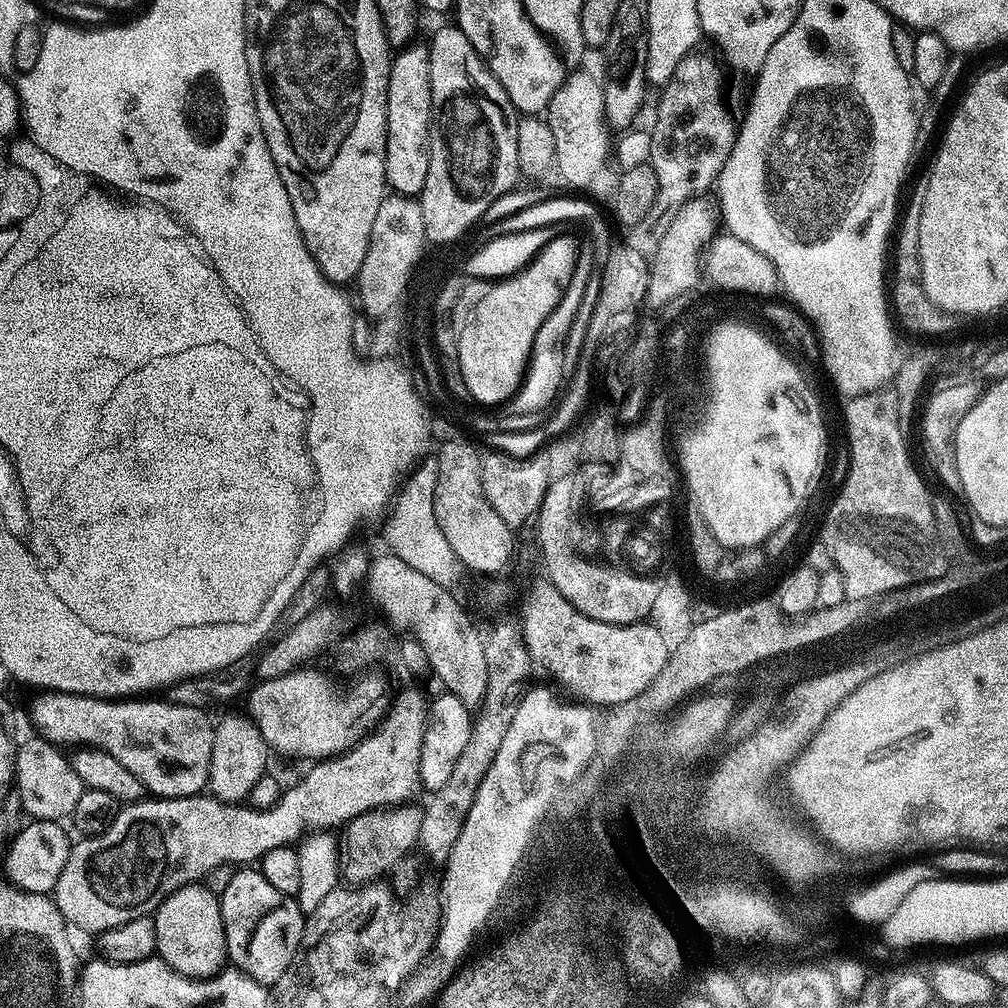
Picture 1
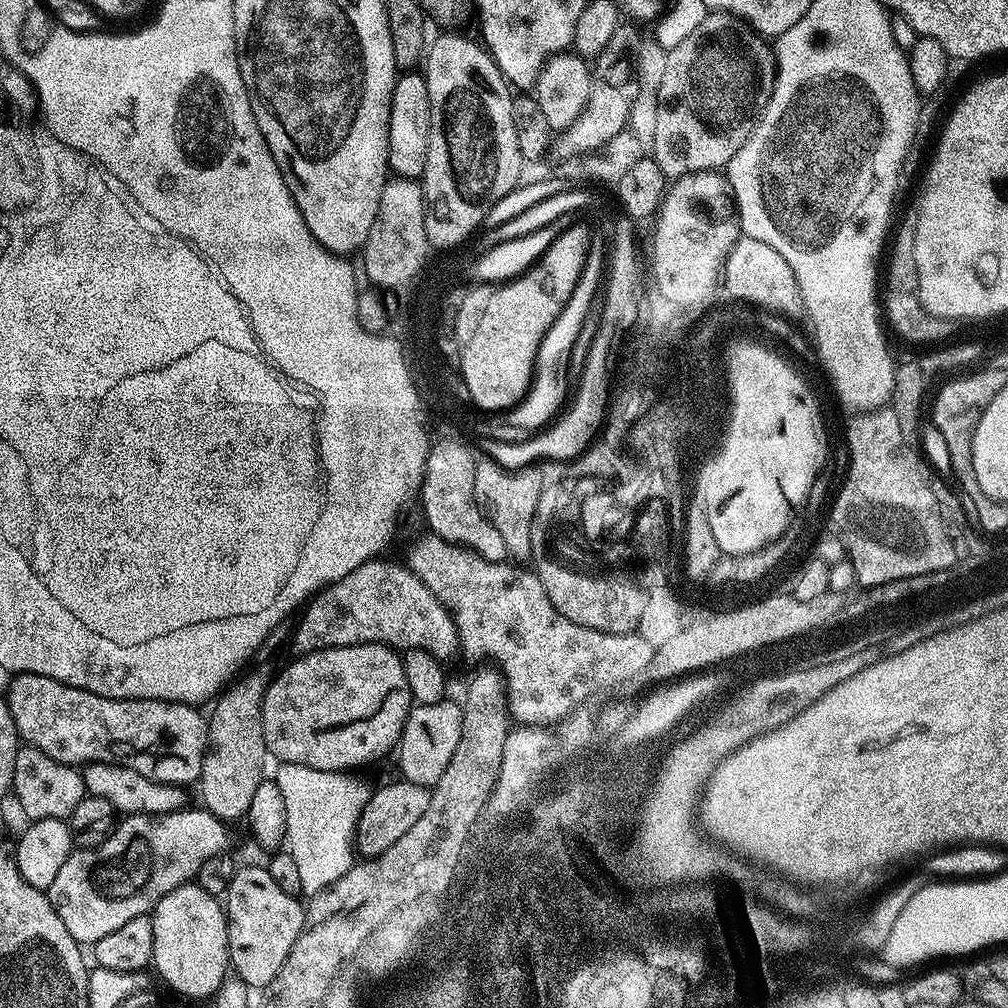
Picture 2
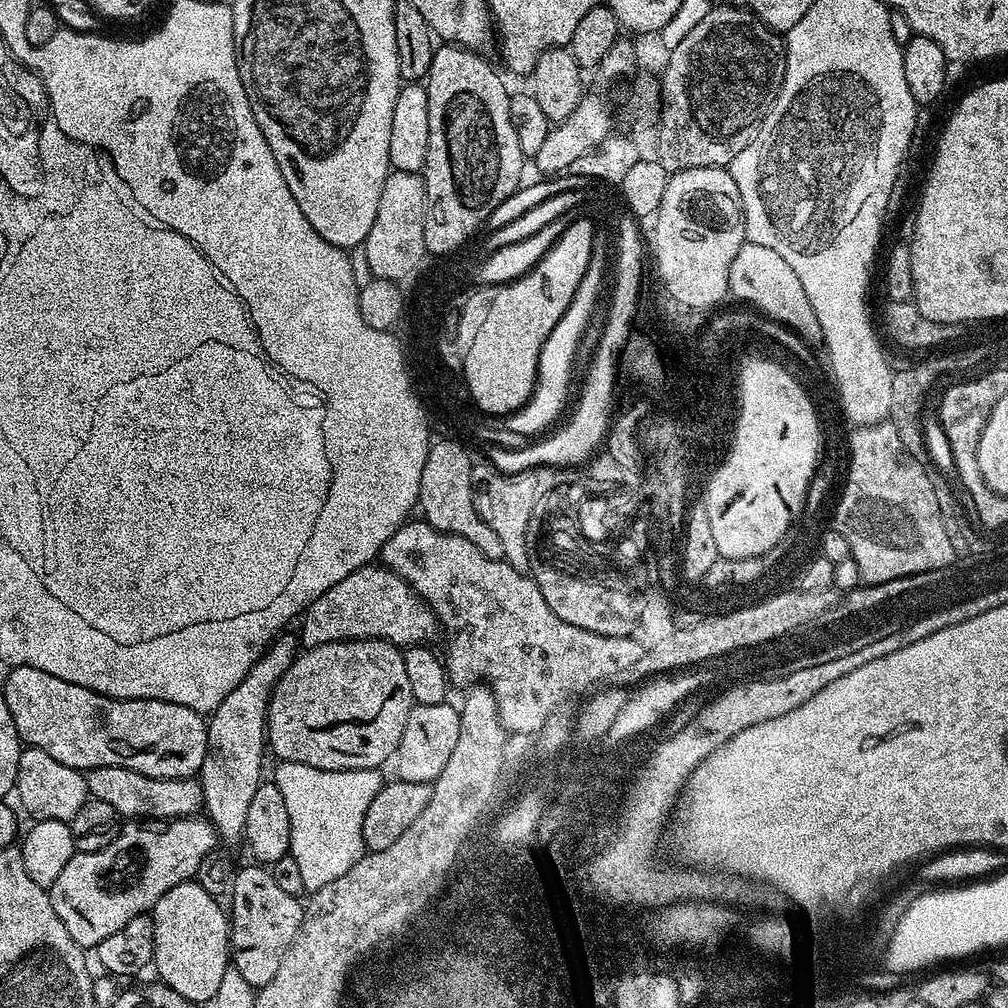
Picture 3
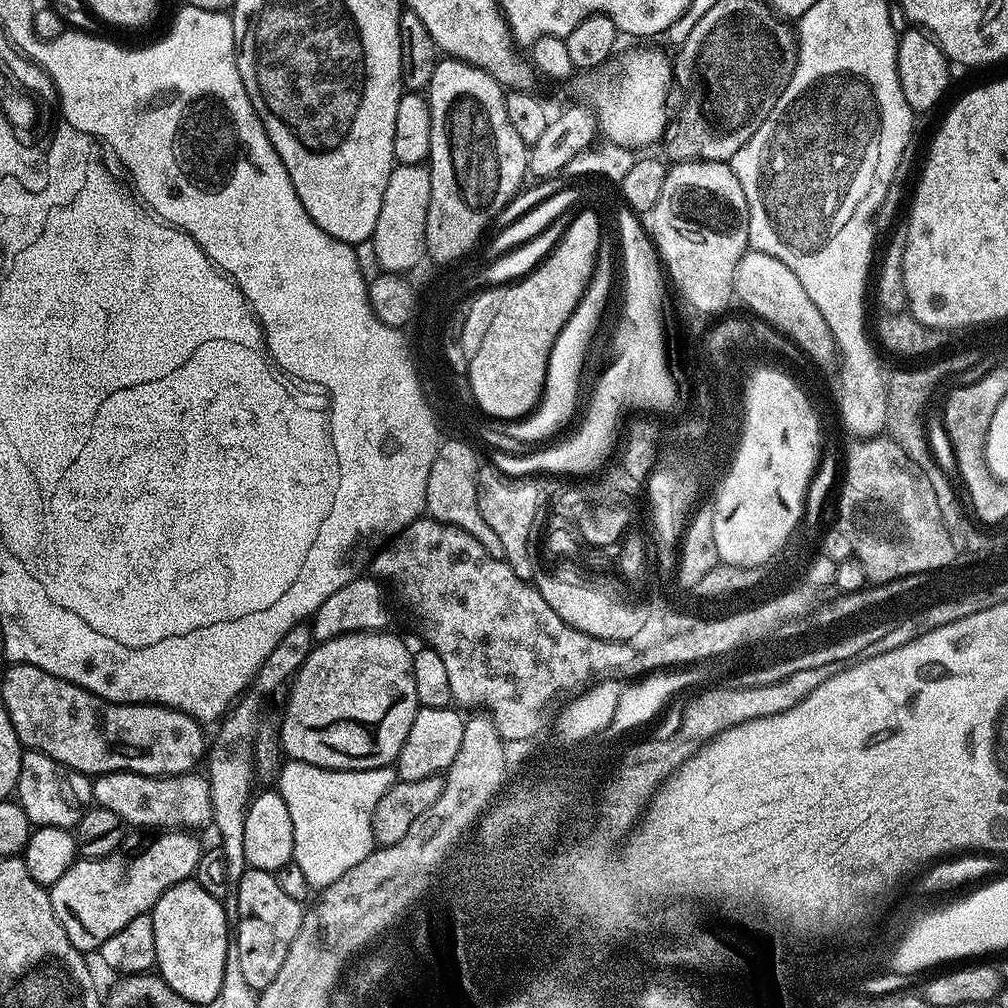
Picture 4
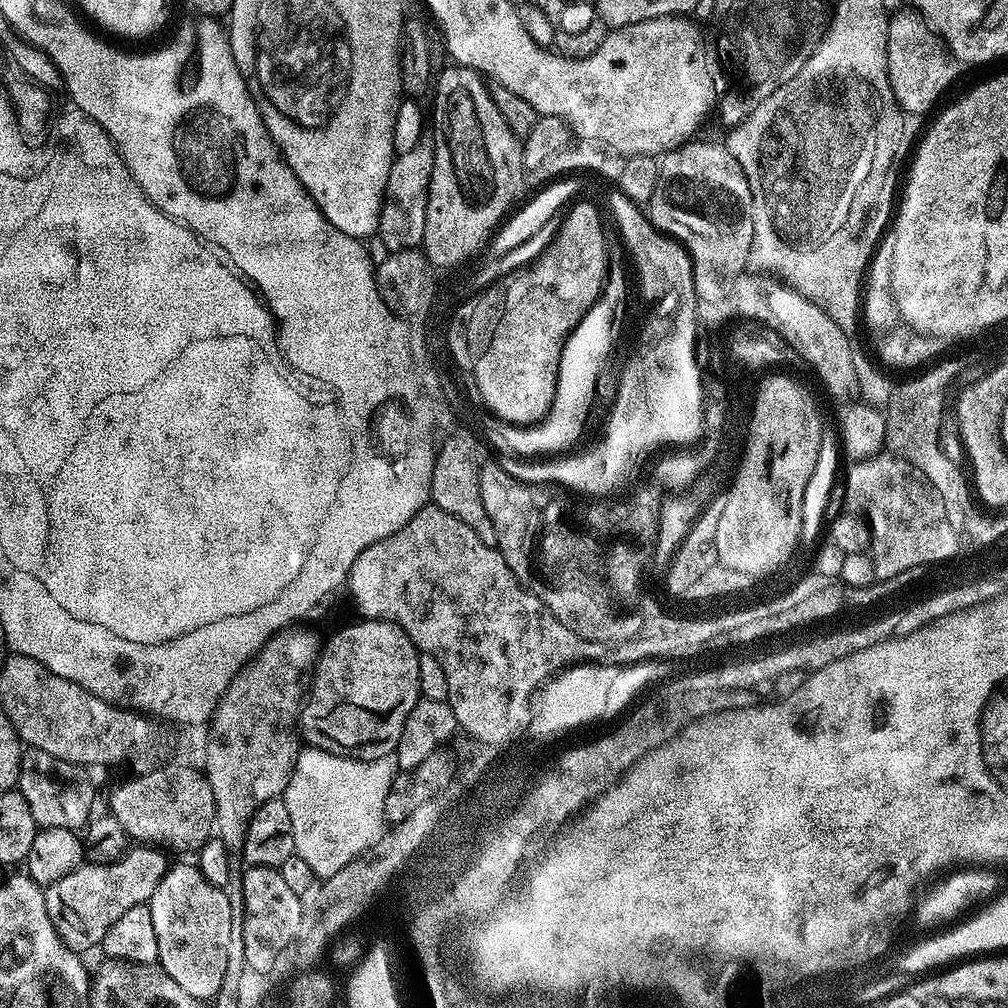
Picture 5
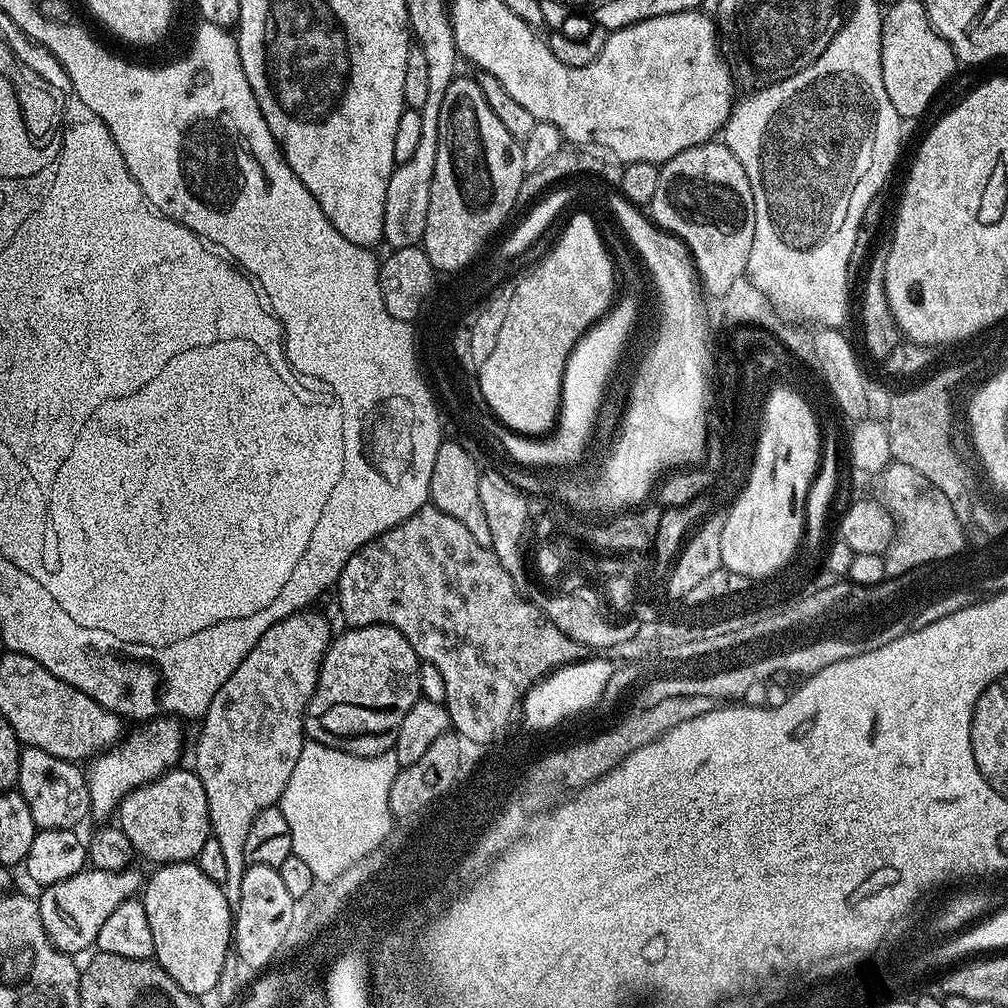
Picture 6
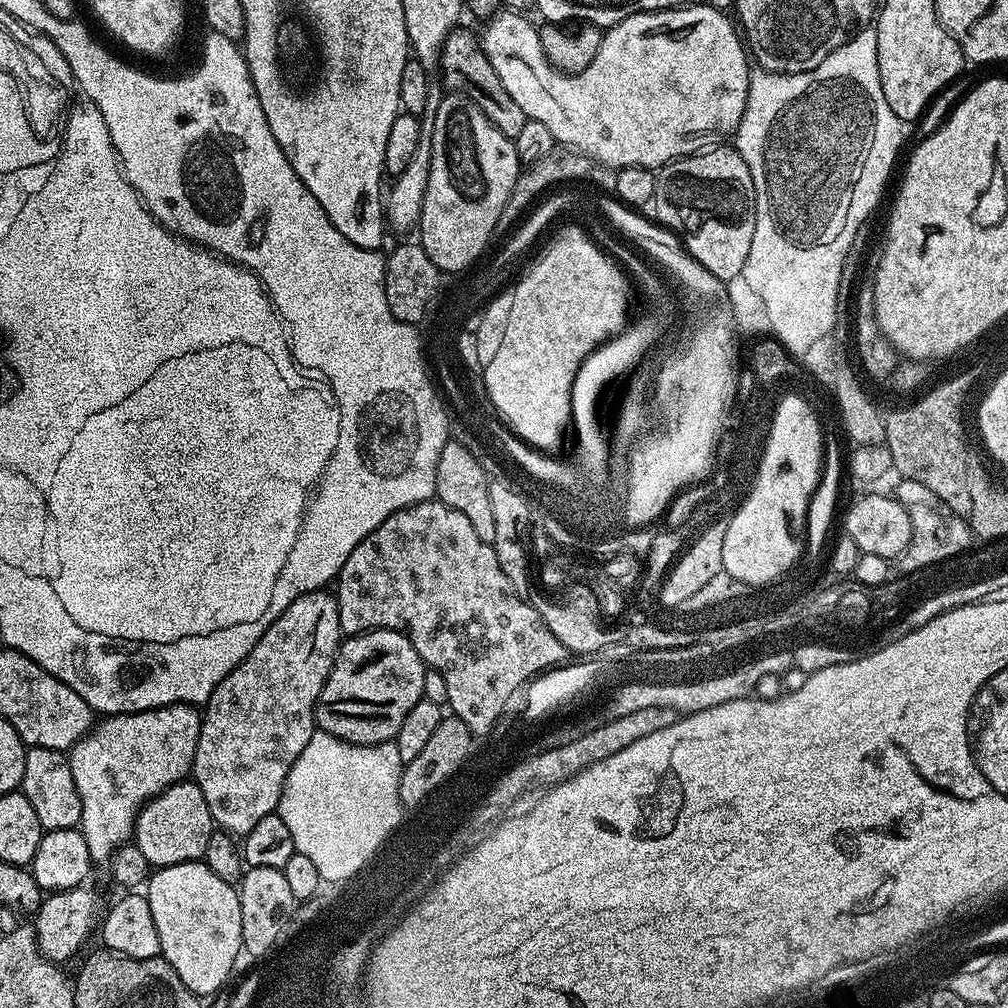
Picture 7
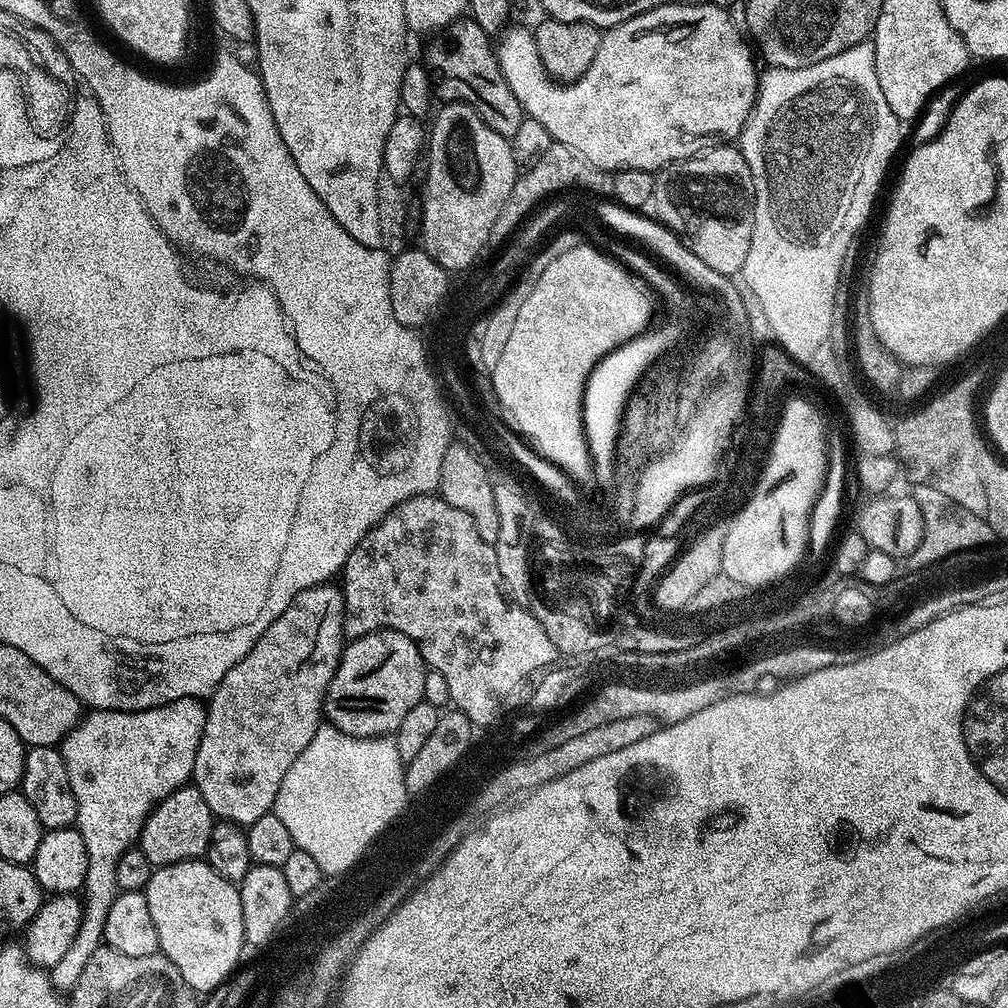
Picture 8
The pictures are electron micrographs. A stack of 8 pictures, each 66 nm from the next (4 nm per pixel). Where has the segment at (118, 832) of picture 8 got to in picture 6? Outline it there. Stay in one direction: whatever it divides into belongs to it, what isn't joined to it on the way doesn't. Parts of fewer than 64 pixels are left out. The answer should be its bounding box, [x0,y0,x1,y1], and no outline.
[87,714,184,816]

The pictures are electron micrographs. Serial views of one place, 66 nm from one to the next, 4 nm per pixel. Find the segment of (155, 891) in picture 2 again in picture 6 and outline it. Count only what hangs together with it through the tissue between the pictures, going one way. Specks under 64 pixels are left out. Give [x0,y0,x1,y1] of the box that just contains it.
[38,866,142,954]

